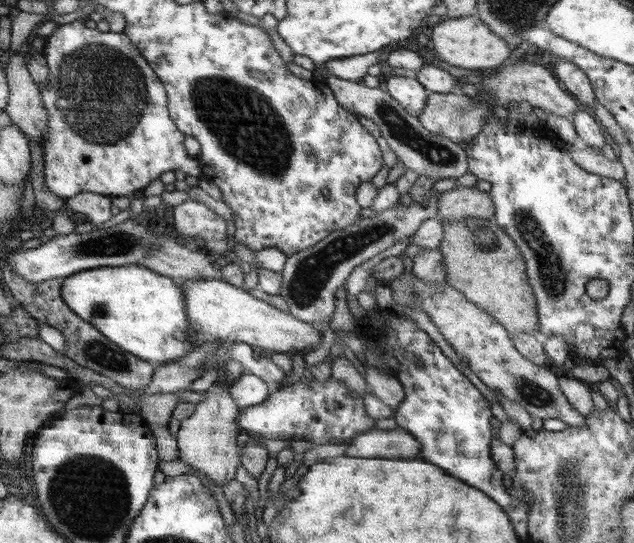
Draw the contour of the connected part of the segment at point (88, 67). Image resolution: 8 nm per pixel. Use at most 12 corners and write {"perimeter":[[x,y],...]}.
{"perimeter":[[125,31],[44,44],[44,183],[128,196],[199,177]]}

